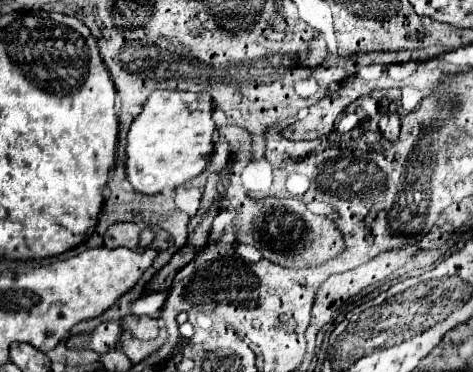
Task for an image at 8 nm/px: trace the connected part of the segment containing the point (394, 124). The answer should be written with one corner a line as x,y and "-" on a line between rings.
395,111
385,113
379,121
379,133
383,135
385,141
391,141
391,143
395,143
399,139
399,127
401,127
401,121

